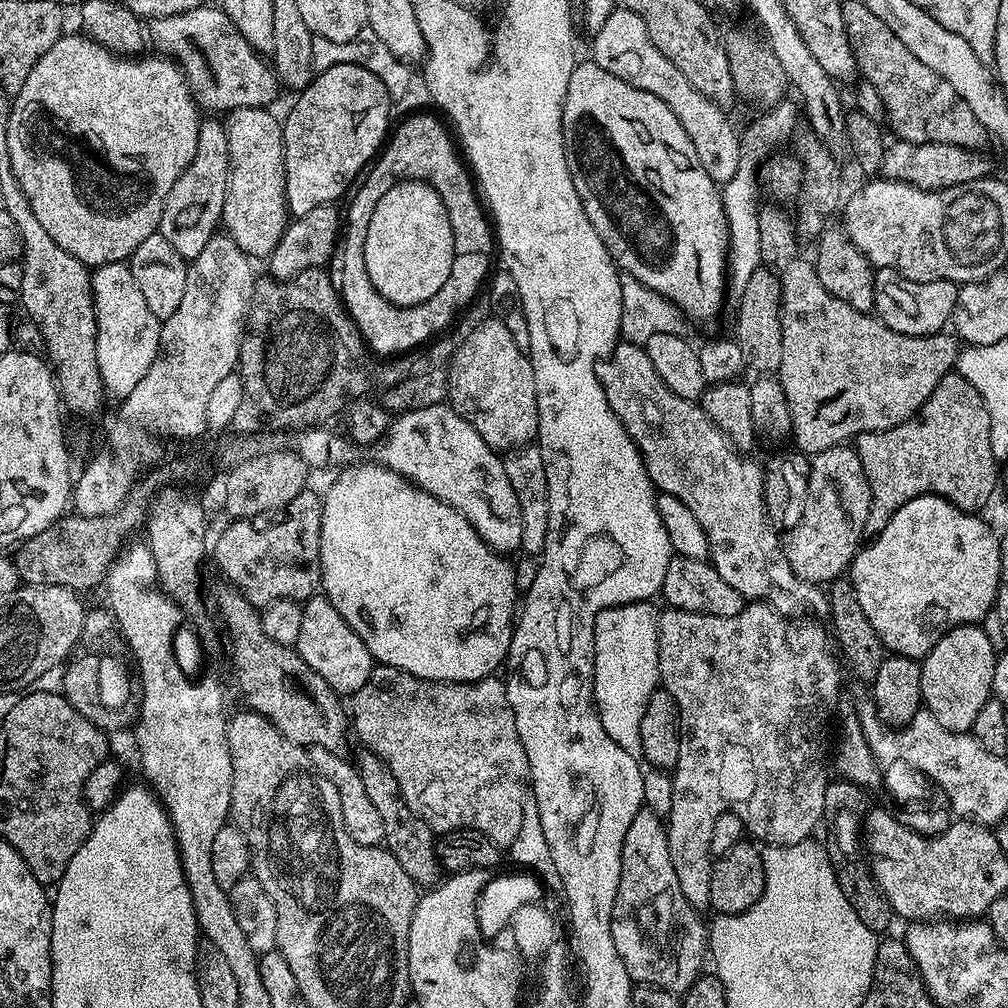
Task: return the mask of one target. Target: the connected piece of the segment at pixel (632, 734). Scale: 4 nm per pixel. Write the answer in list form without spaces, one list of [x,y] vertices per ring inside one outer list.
[[[651,603],[619,604],[613,608],[604,608],[596,616],[596,633],[594,634],[594,682],[592,683],[592,698],[600,721],[631,756],[643,757],[642,750],[642,714],[650,698],[658,691],[660,684],[660,630],[658,627],[657,609],[651,608]]]

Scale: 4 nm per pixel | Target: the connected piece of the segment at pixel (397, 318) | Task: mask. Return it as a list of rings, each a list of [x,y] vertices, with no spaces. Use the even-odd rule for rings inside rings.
[[[487,253],[456,254],[454,262],[451,263],[449,277],[442,282],[442,287],[437,294],[432,295],[425,304],[413,304],[401,310],[395,310],[379,295],[368,296],[368,306],[358,306],[358,312],[362,314],[368,312],[368,324],[356,322],[356,328],[359,329],[369,349],[378,356],[379,354],[382,356],[400,354],[422,345],[446,329],[451,324],[454,315],[464,309],[479,290],[481,293],[491,273],[489,259],[491,257]]]

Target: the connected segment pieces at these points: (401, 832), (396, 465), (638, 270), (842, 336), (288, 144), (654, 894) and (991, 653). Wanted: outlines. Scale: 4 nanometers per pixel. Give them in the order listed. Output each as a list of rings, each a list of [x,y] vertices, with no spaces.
[[[364,750],[361,753],[360,757],[355,757],[354,763],[356,771],[362,778],[362,786],[366,786],[366,794],[374,802],[378,814],[382,817],[383,843],[388,851],[394,854],[394,858],[398,858],[402,870],[406,870],[406,874],[410,874],[410,878],[417,886],[439,884],[442,873],[440,873],[440,860],[436,857],[435,838],[437,839],[437,837],[434,835],[433,828],[408,809],[407,802],[400,797],[400,787],[394,774],[390,774],[390,766],[386,766],[386,762],[382,762],[382,758],[378,758],[373,752]]]
[[[447,403],[426,406],[426,410],[405,412],[397,420],[400,421],[397,424],[395,421],[390,428],[392,437],[379,445],[379,459],[404,479],[411,480],[425,492],[444,500],[451,508],[457,508],[471,522],[476,533],[496,552],[509,554],[518,551],[524,544],[524,508],[520,505],[522,496],[506,474],[503,459],[485,442],[482,434],[478,434],[478,430],[474,430],[474,426],[461,418]]]
[[[595,62],[577,63],[576,69],[570,74],[570,86],[566,86],[566,102],[562,110],[562,130],[564,131],[564,145],[568,151],[568,165],[574,182],[574,190],[578,190],[582,206],[586,210],[586,218],[590,218],[590,226],[598,230],[598,238],[606,246],[608,253],[616,262],[617,269],[633,275],[640,283],[644,283],[650,290],[656,291],[670,303],[676,305],[689,321],[704,320],[719,310],[716,301],[716,275],[726,268],[726,257],[729,255],[729,237],[727,218],[724,216],[721,189],[710,178],[710,174],[702,166],[698,154],[694,150],[694,142],[690,142],[690,134],[678,122],[674,110],[662,102],[662,98],[654,98],[646,90],[638,90],[622,78],[614,78],[606,70],[602,70]]]
[[[811,263],[792,264],[786,267],[784,272],[782,271],[780,279],[780,321],[782,322],[782,358],[778,369],[778,379],[782,390],[785,392],[786,400],[789,402],[789,409],[792,412],[794,441],[796,440],[797,446],[802,451],[808,452],[807,454],[815,454],[827,448],[833,448],[835,444],[851,441],[861,432],[881,432],[886,428],[893,428],[906,420],[913,419],[926,402],[926,398],[930,398],[930,394],[934,392],[938,382],[945,373],[955,367],[958,360],[958,347],[956,348],[958,340],[955,335],[949,334],[947,336],[947,331],[944,330],[931,336],[898,334],[894,330],[887,328],[875,315],[854,310],[850,306],[846,306],[838,298],[834,298],[834,294],[830,294],[826,290],[826,286],[822,286],[815,267]]]
[[[329,63],[324,67],[313,75],[304,91],[295,97],[296,105],[289,110],[288,120],[286,116],[283,121],[284,176],[287,178],[288,208],[293,217],[306,214],[306,210],[314,210],[314,206],[339,201],[339,196],[348,187],[351,189],[361,173],[373,163],[390,132],[388,115],[392,112],[394,100],[378,74],[362,64]]]
[[[641,807],[638,814],[634,814],[634,822],[630,822],[630,830],[626,830],[626,842],[622,842],[622,874],[618,882],[618,894],[614,898],[614,910],[612,911],[612,937],[614,946],[630,974],[630,978],[637,985],[650,984],[654,988],[666,988],[670,992],[683,994],[688,987],[695,982],[697,976],[701,975],[700,968],[706,964],[706,924],[700,921],[701,913],[686,902],[682,894],[682,886],[678,886],[678,874],[674,874],[674,862],[670,862],[670,846],[668,845],[668,830],[665,821],[659,816],[655,816],[648,807]]]
[[[961,624],[959,628],[947,629],[920,664],[923,707],[950,731],[968,732],[974,718],[978,718],[978,710],[982,710],[993,695],[997,659],[998,649],[990,642],[983,627]]]

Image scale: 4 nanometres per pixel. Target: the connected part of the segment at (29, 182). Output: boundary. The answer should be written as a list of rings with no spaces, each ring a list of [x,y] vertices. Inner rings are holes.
[[[60,35],[58,42],[54,42],[54,46],[50,46],[50,50],[42,54],[42,58],[38,58],[34,70],[30,70],[30,78],[26,78],[22,90],[15,93],[8,113],[8,126],[2,132],[5,144],[3,147],[10,158],[14,178],[18,178],[18,186],[22,186],[34,218],[42,222],[42,230],[50,234],[50,238],[59,248],[89,266],[124,262],[134,254],[134,250],[138,250],[138,246],[142,246],[142,242],[146,242],[146,238],[150,238],[152,232],[159,229],[160,218],[164,214],[164,204],[168,200],[170,190],[174,190],[174,182],[186,170],[186,166],[190,166],[194,150],[198,150],[198,130],[202,112],[188,84],[188,77],[184,75],[183,68],[175,59],[164,54],[155,54],[156,56],[144,54],[137,60],[125,58],[113,55],[87,35],[68,35]]]

